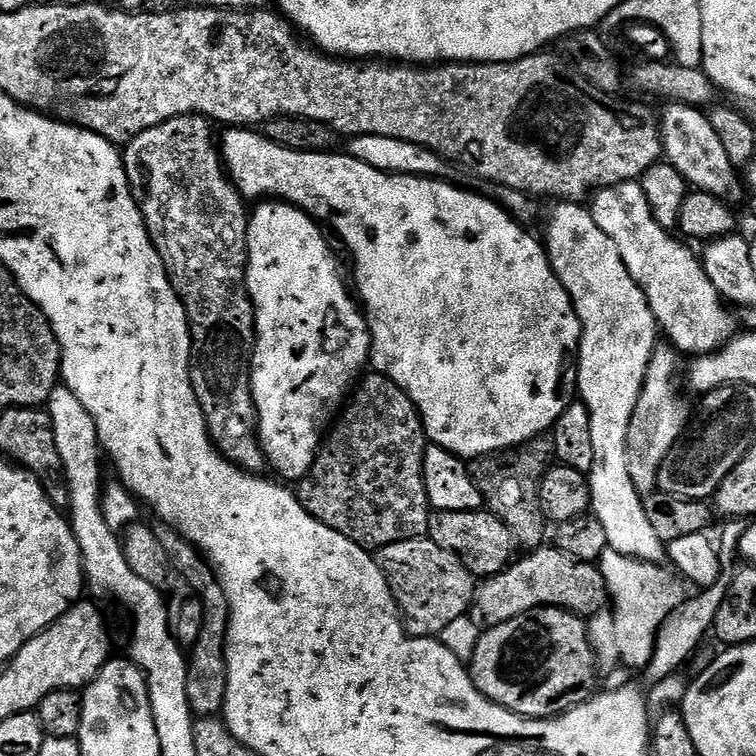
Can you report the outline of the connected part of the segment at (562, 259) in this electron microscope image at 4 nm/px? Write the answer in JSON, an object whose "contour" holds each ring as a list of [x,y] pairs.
{"contour":[[[556,202],[553,205],[548,212],[548,225],[544,228],[542,243],[548,253],[550,266],[558,282],[562,282],[566,294],[570,294],[580,319],[580,350],[574,388],[579,403],[584,404],[590,414],[590,442],[594,446],[594,466],[586,473],[592,503],[590,512],[598,518],[598,522],[602,522],[602,530],[606,530],[606,542],[611,551],[626,554],[635,560],[644,560],[647,564],[663,565],[666,546],[646,519],[644,496],[634,486],[630,466],[626,463],[626,434],[630,430],[630,418],[634,414],[634,406],[638,404],[638,394],[644,385],[652,352],[658,347],[658,325],[646,294],[642,294],[638,282],[630,278],[630,270],[626,270],[626,262],[622,262],[618,246],[610,242],[603,230],[598,230],[598,222],[594,222],[591,211],[580,202]]]}

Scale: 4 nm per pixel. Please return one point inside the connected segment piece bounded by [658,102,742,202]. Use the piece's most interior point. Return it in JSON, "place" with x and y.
{"place":[690,143]}

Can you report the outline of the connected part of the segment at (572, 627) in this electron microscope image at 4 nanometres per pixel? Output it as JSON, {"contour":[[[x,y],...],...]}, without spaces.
{"contour":[[[533,608],[531,612],[527,612],[524,616],[515,616],[510,618],[510,622],[502,622],[501,624],[491,625],[487,630],[481,631],[480,641],[474,650],[470,661],[470,671],[472,681],[477,690],[485,696],[486,699],[492,700],[498,706],[502,706],[506,710],[510,710],[516,716],[523,716],[530,720],[547,720],[555,717],[557,714],[567,712],[570,708],[575,708],[576,705],[584,703],[588,699],[592,688],[598,681],[598,673],[596,670],[596,659],[592,653],[592,647],[588,641],[588,625],[577,613],[566,612],[563,608]]]}

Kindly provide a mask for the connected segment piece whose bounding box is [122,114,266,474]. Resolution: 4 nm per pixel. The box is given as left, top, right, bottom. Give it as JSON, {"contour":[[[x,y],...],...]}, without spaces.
{"contour":[[[195,114],[179,116],[173,120],[162,122],[142,134],[132,137],[132,141],[123,149],[124,169],[126,178],[130,182],[130,190],[134,202],[144,219],[146,230],[150,234],[156,253],[162,258],[164,268],[168,272],[170,282],[182,302],[182,306],[188,315],[188,329],[192,335],[192,361],[190,362],[190,382],[194,394],[202,408],[202,414],[206,420],[208,433],[216,448],[230,463],[237,464],[246,472],[260,474],[265,471],[266,461],[264,452],[260,448],[258,425],[256,423],[256,403],[252,397],[252,345],[256,343],[256,312],[252,309],[252,299],[248,293],[248,222],[250,208],[238,189],[228,179],[228,174],[220,155],[217,137],[212,137],[213,125],[205,117]]]}

